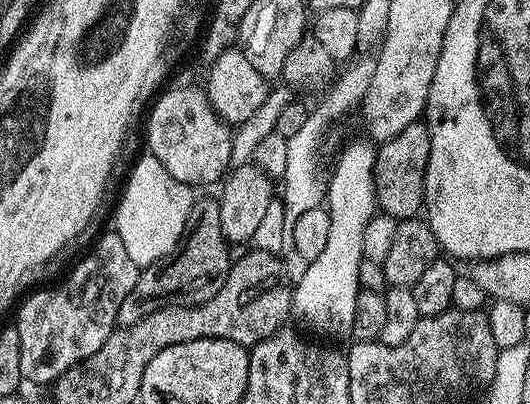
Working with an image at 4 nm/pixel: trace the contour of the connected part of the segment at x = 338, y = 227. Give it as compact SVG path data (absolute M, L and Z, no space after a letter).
M367 139L356 140L340 152L336 160L336 169L332 177L326 180L326 207L330 214L330 235L326 250L318 258L308 261L306 274L295 281L292 290L292 316L301 324L301 329L309 328L320 336L345 336L351 333L354 326L354 306L361 292L360 264L364 258L364 231L372 217L377 215L376 203L376 148Z

